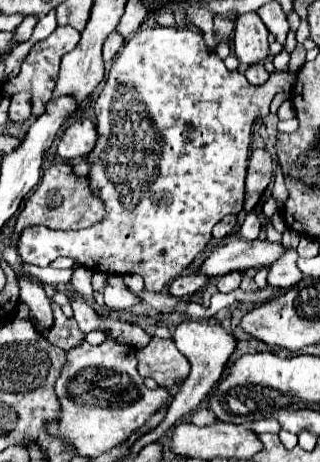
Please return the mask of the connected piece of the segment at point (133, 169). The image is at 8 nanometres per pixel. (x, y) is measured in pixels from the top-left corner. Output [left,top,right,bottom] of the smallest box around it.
[19,26,295,292]

